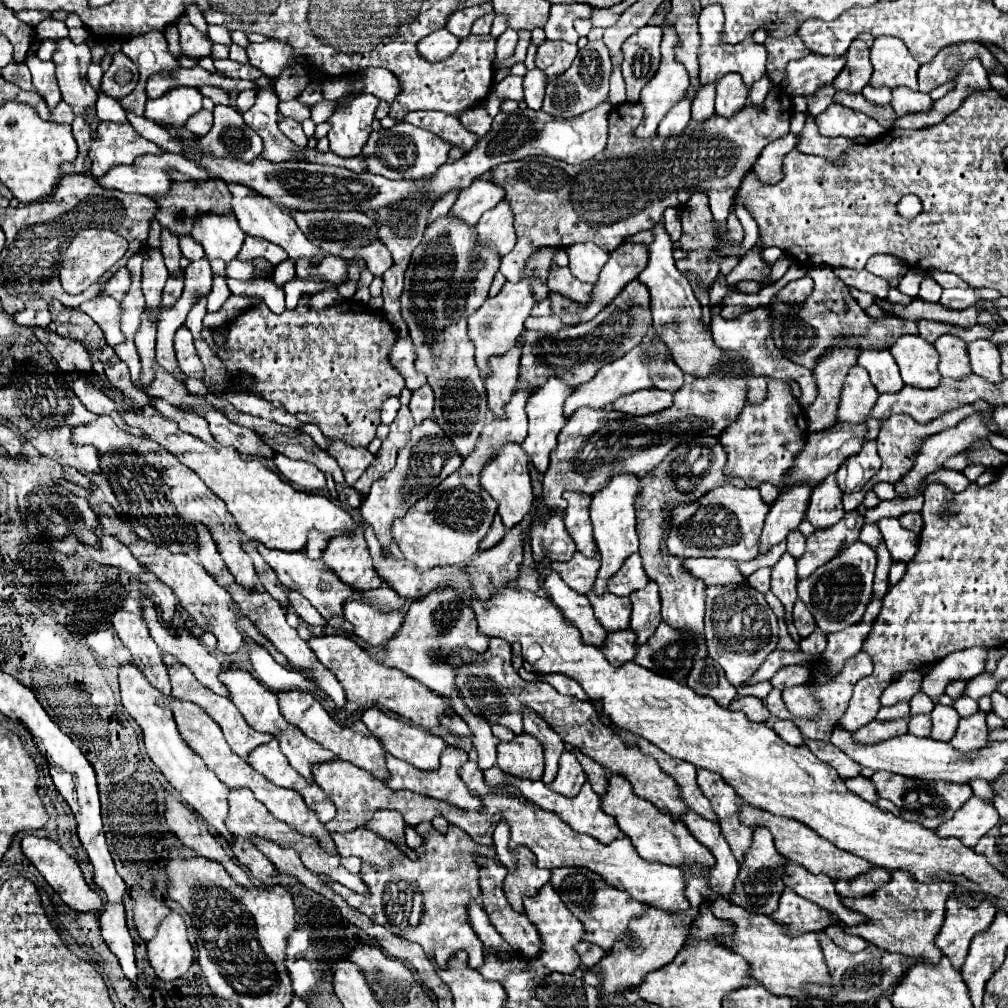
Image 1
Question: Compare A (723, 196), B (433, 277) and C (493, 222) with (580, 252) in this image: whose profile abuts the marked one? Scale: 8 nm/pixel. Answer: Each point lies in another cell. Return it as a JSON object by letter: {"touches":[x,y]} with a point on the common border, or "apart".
{"A":{"touches":[586,242]},"B":"apart","C":"apart"}

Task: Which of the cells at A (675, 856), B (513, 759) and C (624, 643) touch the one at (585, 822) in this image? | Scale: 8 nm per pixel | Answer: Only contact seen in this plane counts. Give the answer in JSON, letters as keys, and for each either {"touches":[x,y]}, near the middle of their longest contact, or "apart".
{"A":{"touches":[609,815]},"B":{"touches":[516,776]},"C":"apart"}

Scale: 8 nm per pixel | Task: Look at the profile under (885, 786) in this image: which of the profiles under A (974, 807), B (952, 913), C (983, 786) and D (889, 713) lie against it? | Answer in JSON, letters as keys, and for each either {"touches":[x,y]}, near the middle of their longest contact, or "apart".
{"A":{"touches":[955,813]},"B":"apart","C":{"touches":[971,788]},"D":"apart"}

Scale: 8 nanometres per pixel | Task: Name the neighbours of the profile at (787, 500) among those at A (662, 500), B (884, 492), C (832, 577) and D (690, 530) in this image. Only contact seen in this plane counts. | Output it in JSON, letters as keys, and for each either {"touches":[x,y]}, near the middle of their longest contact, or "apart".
{"A":"apart","B":"apart","C":"apart","D":{"touches":[762,529]}}

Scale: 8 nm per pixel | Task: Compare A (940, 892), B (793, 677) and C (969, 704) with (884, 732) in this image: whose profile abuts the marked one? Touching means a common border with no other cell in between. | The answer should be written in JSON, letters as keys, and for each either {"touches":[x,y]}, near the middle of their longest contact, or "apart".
{"A":"apart","B":"apart","C":"apart"}

